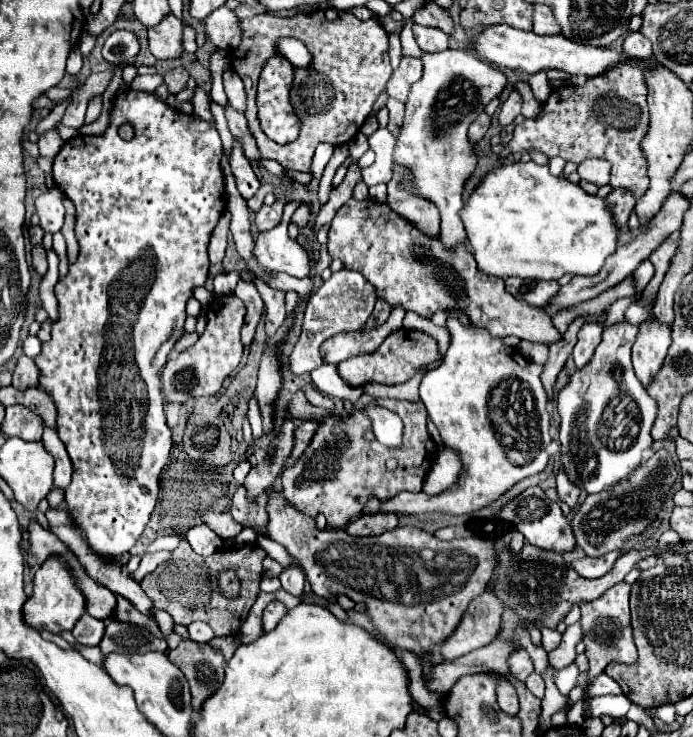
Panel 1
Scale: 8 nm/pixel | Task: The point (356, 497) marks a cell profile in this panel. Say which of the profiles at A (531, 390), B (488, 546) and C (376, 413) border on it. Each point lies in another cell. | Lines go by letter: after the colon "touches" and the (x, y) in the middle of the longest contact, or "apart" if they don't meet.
A: touches (400, 492)
B: touches (294, 507)
C: touches (401, 421)

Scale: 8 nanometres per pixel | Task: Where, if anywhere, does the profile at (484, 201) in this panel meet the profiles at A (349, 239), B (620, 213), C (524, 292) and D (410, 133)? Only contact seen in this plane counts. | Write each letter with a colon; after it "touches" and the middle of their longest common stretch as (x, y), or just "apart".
A: touches (476, 265)
B: touches (611, 214)
C: touches (531, 278)
D: touches (463, 224)

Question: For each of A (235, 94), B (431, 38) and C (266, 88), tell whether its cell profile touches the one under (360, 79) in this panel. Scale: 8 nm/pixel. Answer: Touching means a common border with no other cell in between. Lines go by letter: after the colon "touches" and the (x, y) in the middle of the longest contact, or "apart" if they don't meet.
A: touches (243, 85)
B: apart
C: touches (288, 100)

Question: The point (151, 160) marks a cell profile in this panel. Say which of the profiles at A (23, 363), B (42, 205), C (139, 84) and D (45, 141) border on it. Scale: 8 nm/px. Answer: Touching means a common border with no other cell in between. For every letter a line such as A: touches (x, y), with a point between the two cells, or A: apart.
A: touches (38, 371)
B: touches (59, 191)
C: touches (139, 91)
D: touches (59, 151)

